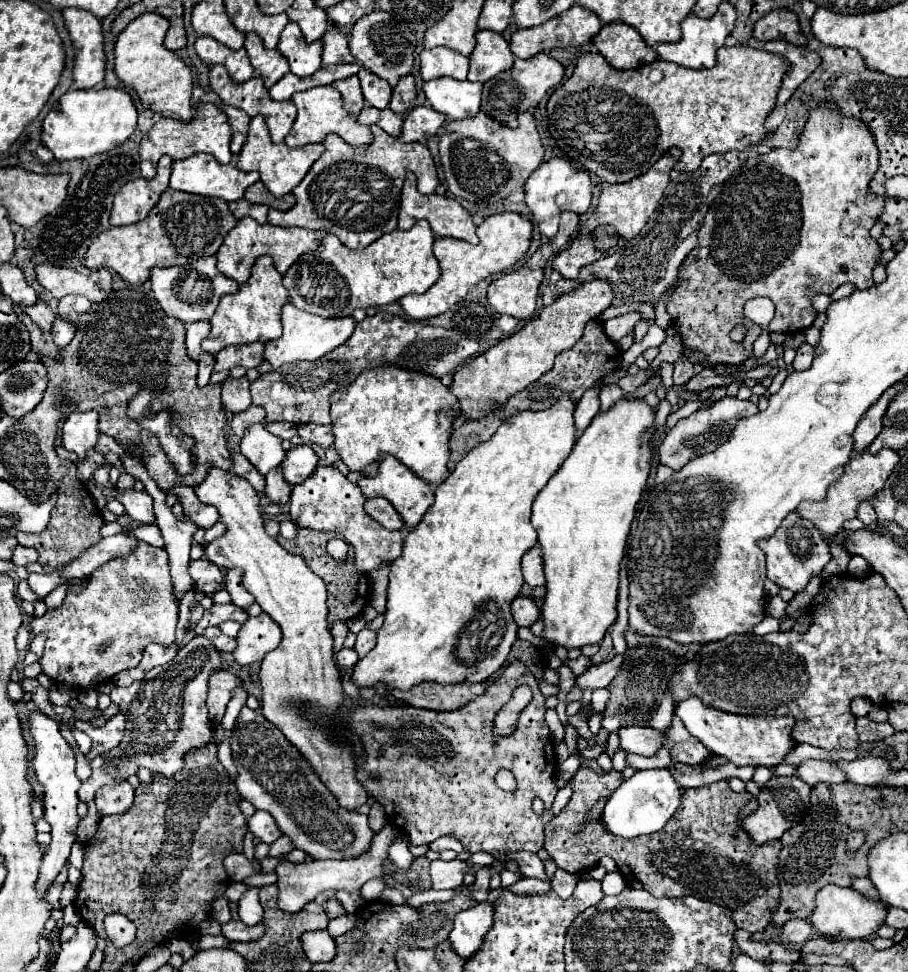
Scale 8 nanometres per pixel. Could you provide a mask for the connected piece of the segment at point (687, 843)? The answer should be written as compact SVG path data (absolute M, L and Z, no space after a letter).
M583 763L571 783L573 795L569 803L545 827L545 851L561 869L569 873L589 871L603 855L609 855L633 889L647 889L653 897L701 897L703 901L733 909L737 929L755 933L767 927L769 915L779 899L777 857L781 841L775 839L757 845L737 825L739 811L755 799L753 795L747 791L731 791L727 781L683 789L679 809L661 831L625 839L613 835L601 817L587 821L589 809L601 799L607 799L611 789L623 783L623 773L615 769L599 773Z

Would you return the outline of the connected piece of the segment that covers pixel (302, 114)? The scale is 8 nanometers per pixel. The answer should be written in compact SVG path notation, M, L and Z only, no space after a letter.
M331 85L301 91L301 93L293 95L291 101L297 107L297 119L295 119L289 135L285 137L287 147L301 147L301 145L309 145L309 143L321 143L325 139L325 135L329 135L329 133L337 133L349 145L369 145L373 141L371 129L365 127L365 125L359 125L353 119L353 115L349 115L343 109L341 93L337 89L333 89Z

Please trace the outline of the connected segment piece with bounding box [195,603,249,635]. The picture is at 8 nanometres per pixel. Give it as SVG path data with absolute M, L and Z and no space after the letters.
M233 603L213 605L211 609L207 609L207 611L205 611L203 619L197 623L195 633L197 633L197 635L201 635L207 627L211 627L211 625L221 625L221 623L223 623L223 621L227 621L227 619L233 619L233 621L243 623L243 621L247 621L247 619L249 619L249 613L247 613L245 609L241 609L241 607L237 607L237 605L233 605Z

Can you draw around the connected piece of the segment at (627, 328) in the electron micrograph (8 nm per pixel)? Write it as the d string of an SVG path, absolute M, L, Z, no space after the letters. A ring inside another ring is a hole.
M627 313L627 315L621 315L621 317L615 317L615 319L607 319L603 321L603 329L605 333L609 335L609 339L613 339L615 343L625 337L627 333L633 331L633 325L639 321L639 315L637 313Z

